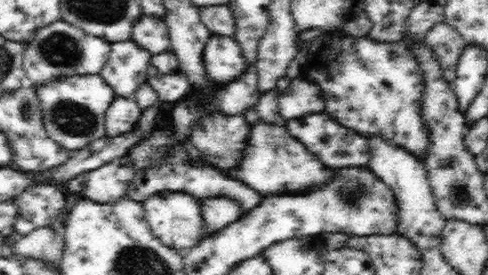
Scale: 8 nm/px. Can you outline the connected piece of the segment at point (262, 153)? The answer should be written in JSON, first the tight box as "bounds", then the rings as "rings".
{"bounds":[224,120,339,196],"rings":[[[262,120],[261,124],[257,124],[257,126],[253,126],[253,130],[249,132],[249,138],[246,139],[245,142],[245,150],[241,150],[241,158],[238,159],[238,164],[231,170],[227,170],[224,174],[226,176],[231,177],[232,179],[239,179],[243,181],[247,186],[251,187],[253,190],[261,193],[263,196],[267,195],[277,195],[283,194],[283,192],[299,192],[299,190],[309,190],[315,189],[317,184],[325,184],[325,182],[331,182],[331,178],[335,177],[339,169],[335,170],[335,167],[325,168],[324,164],[321,164],[315,154],[309,152],[308,147],[304,145],[303,142],[299,142],[296,138],[293,138],[291,134],[288,133],[288,128],[281,128],[281,126],[269,126],[269,124],[263,124]]]}

